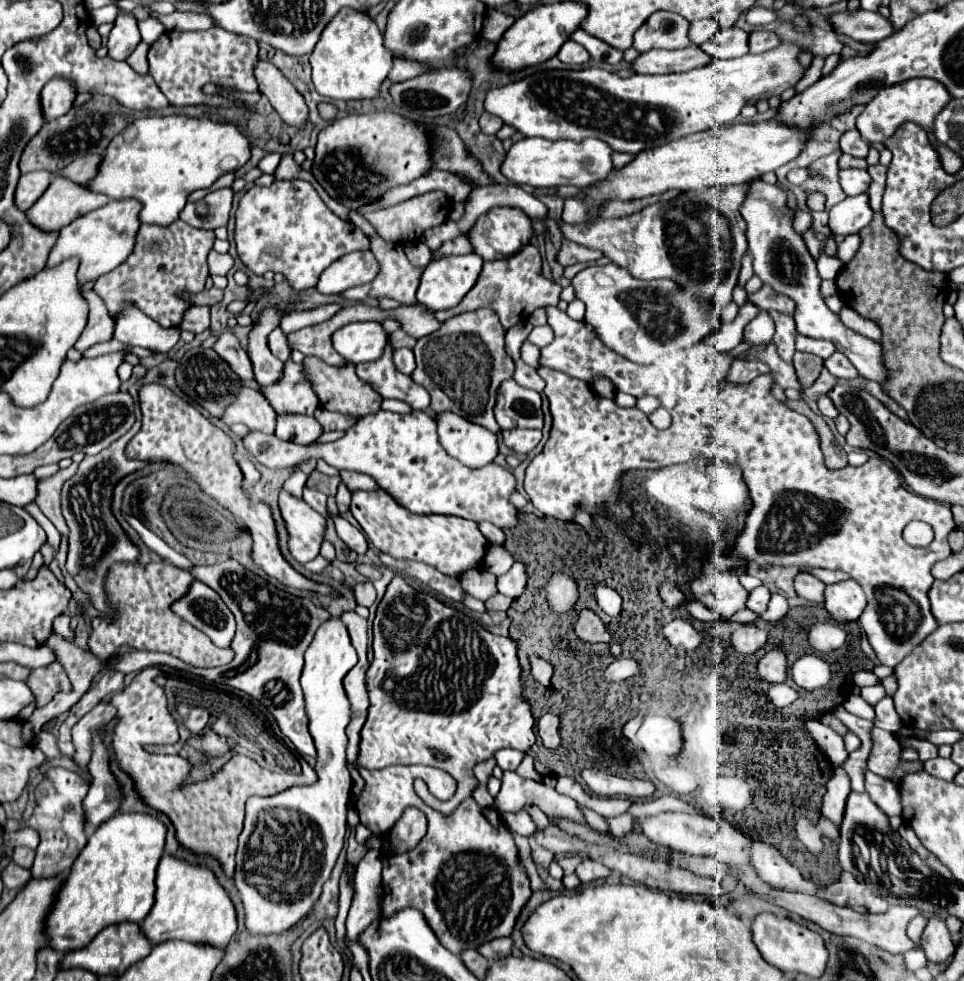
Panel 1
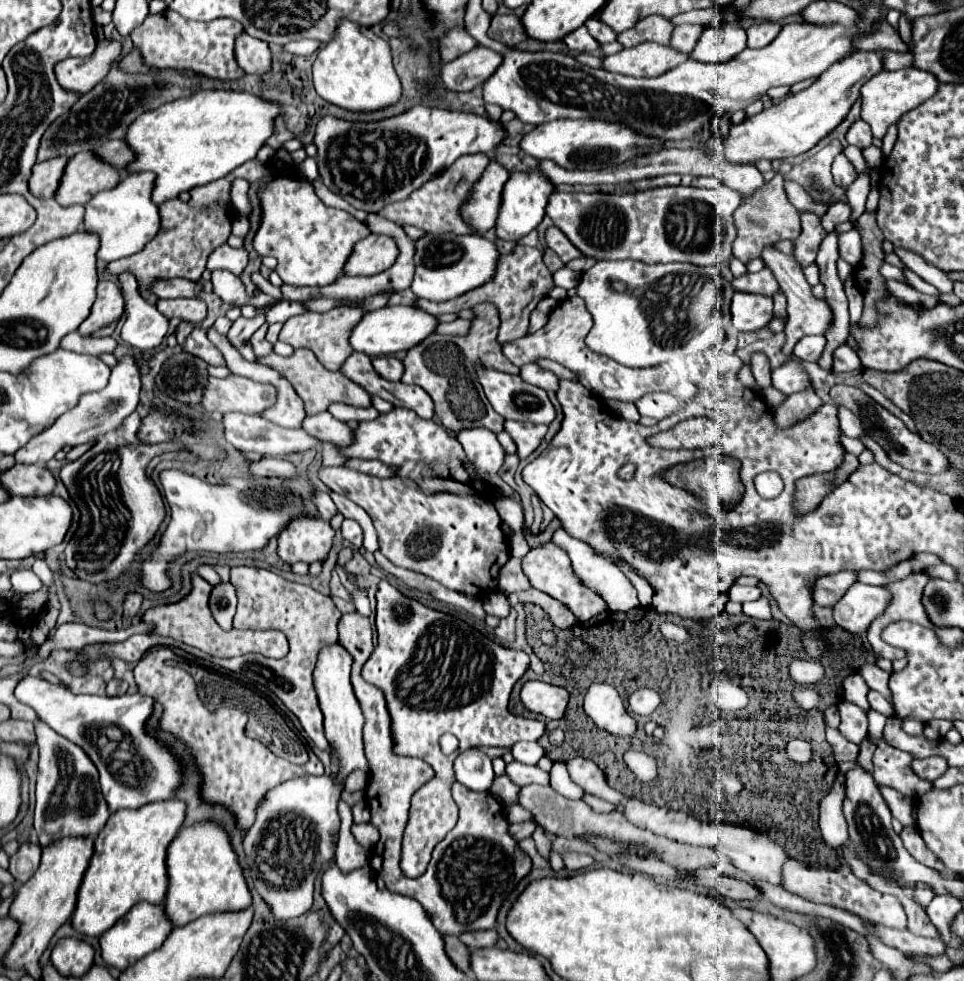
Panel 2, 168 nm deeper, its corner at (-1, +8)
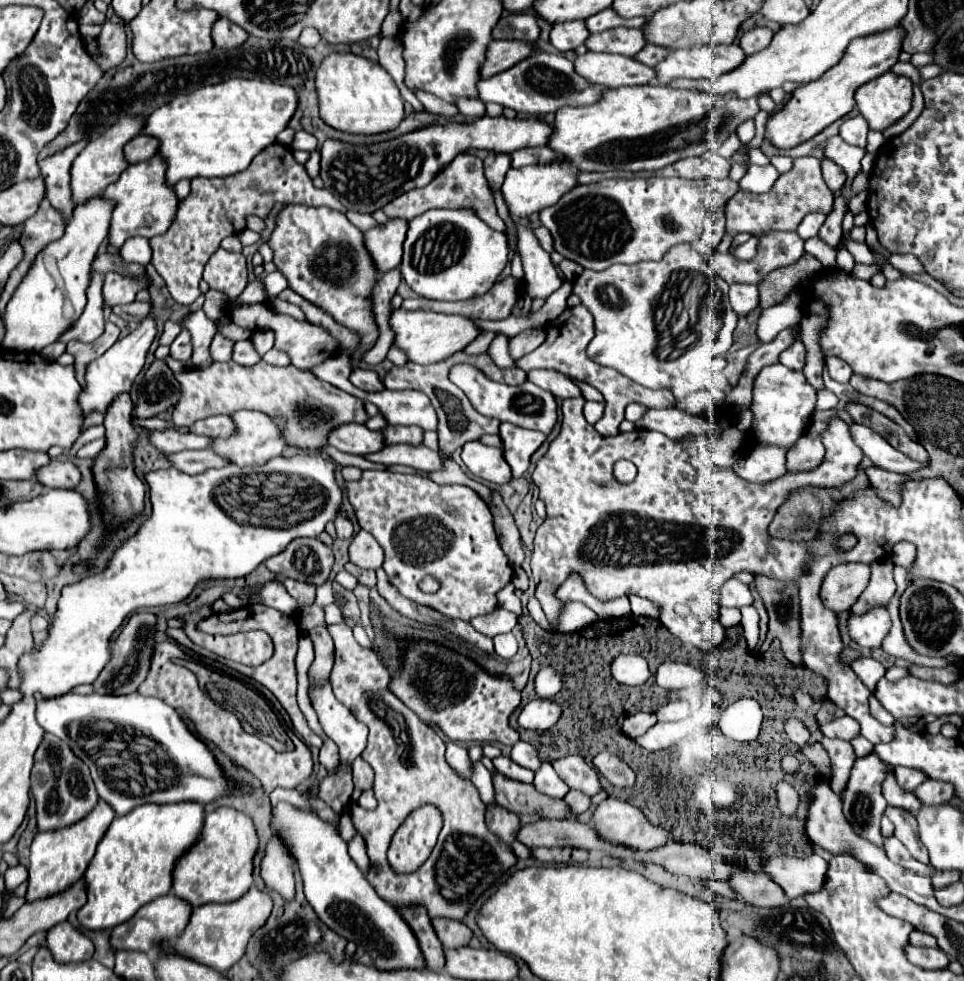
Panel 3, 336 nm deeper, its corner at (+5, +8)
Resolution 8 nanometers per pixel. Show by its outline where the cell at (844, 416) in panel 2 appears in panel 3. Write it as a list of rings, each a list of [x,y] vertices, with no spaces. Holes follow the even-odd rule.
[[[858,423],[850,425],[854,441],[858,443],[858,447],[864,449],[864,455],[872,459],[872,463],[880,469],[886,471],[896,471],[896,473],[912,473],[918,471],[922,467],[928,467],[928,463],[916,463],[912,459],[908,459],[906,455],[902,455],[896,449],[890,449],[886,439],[882,441],[874,431],[870,431],[868,427],[862,427]]]

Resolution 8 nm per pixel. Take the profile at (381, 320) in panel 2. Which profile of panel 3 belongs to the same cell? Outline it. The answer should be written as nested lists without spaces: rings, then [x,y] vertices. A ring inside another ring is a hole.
[[[396,309],[392,311],[390,325],[394,327],[396,339],[394,345],[408,353],[410,361],[420,365],[432,365],[440,363],[448,357],[452,357],[458,351],[464,351],[480,333],[482,329],[464,315],[444,315],[434,311],[404,311]]]

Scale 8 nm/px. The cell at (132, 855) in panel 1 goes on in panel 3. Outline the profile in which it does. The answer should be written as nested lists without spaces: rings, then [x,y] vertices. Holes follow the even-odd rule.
[[[182,801],[168,805],[146,803],[142,807],[136,807],[124,817],[116,817],[108,827],[106,835],[102,837],[102,841],[98,843],[96,855],[84,873],[84,879],[88,883],[88,901],[78,911],[78,921],[88,929],[112,929],[132,919],[142,905],[170,893],[174,865],[178,857],[184,855],[184,851],[196,845],[202,827],[204,827],[204,805],[196,801]]]

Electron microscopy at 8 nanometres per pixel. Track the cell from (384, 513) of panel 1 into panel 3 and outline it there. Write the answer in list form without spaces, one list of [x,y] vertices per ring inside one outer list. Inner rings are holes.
[[[364,471],[360,481],[346,483],[348,499],[356,511],[358,525],[368,531],[384,549],[384,571],[396,591],[410,601],[436,609],[448,619],[470,621],[478,615],[488,615],[498,609],[496,593],[512,581],[514,567],[500,547],[498,533],[490,509],[462,485],[438,485],[420,475],[402,475],[392,471]],[[426,575],[440,579],[440,591],[428,595],[418,591],[418,581]]]

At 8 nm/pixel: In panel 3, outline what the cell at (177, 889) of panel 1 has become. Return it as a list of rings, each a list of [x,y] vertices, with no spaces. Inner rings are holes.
[[[218,807],[206,815],[204,831],[200,841],[180,857],[174,869],[172,891],[198,907],[204,903],[226,903],[240,899],[252,885],[254,877],[254,857],[258,851],[258,835],[252,819],[236,809]]]

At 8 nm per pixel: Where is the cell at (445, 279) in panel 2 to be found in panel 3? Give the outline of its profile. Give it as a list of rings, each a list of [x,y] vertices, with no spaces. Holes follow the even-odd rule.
[[[468,207],[432,209],[408,223],[400,273],[420,297],[460,301],[486,293],[506,267],[508,253],[506,235],[490,229]]]

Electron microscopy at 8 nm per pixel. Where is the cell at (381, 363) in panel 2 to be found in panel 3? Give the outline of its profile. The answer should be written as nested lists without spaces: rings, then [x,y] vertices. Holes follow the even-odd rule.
[[[354,369],[350,375],[350,381],[354,383],[354,387],[358,387],[362,391],[370,391],[370,393],[384,389],[378,375],[374,371],[366,371],[366,369]]]

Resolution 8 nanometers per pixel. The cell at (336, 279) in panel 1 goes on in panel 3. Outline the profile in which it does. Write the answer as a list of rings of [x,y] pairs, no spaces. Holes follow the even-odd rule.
[[[388,219],[386,225],[376,225],[364,233],[364,243],[380,273],[392,271],[400,265],[406,229],[406,219]]]

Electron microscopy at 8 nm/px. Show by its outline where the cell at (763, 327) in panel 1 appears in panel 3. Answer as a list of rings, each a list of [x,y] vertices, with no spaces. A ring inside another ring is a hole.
[[[732,283],[730,285],[730,303],[738,317],[748,315],[758,307],[758,287],[750,283]]]

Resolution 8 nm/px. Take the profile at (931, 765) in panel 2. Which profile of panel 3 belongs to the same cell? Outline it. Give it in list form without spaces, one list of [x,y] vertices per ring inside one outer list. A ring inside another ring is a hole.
[[[896,767],[894,775],[896,775],[896,783],[904,791],[914,791],[914,787],[918,787],[926,779],[926,775],[922,775],[922,771],[914,771],[908,767]]]

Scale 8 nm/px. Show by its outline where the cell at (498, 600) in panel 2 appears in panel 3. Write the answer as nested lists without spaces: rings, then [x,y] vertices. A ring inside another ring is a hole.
[[[502,607],[498,611],[490,613],[490,615],[484,615],[484,617],[478,617],[478,619],[472,619],[470,621],[470,625],[476,631],[480,631],[482,635],[486,635],[490,639],[496,637],[496,635],[500,635],[500,633],[510,633],[510,629],[516,623],[518,623],[518,617],[514,613],[502,609]]]

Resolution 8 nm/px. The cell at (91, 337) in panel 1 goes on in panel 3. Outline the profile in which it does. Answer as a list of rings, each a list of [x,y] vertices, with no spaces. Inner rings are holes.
[[[110,271],[104,275],[104,287],[102,287],[104,303],[110,307],[132,303],[136,299],[136,293],[142,289],[148,289],[150,285],[152,285],[152,279],[148,275],[126,277]]]

